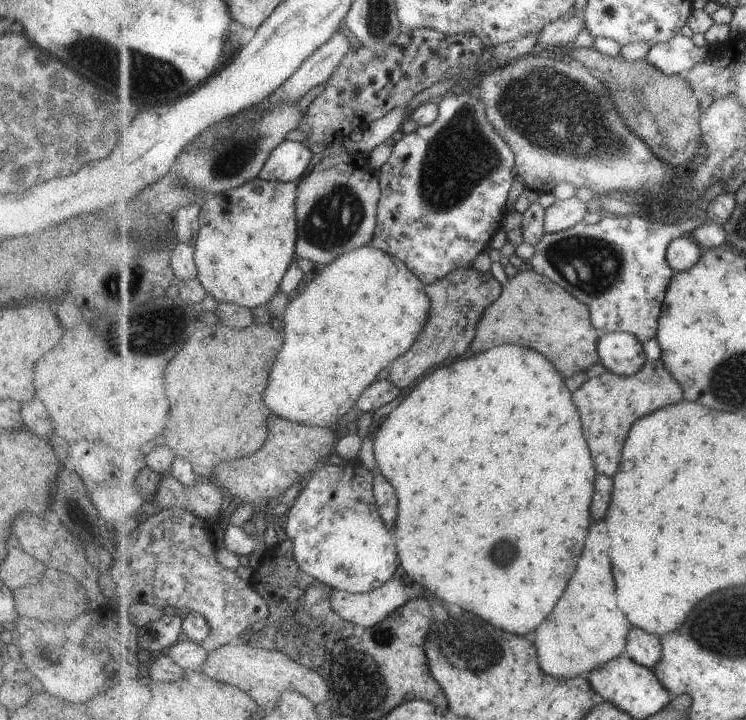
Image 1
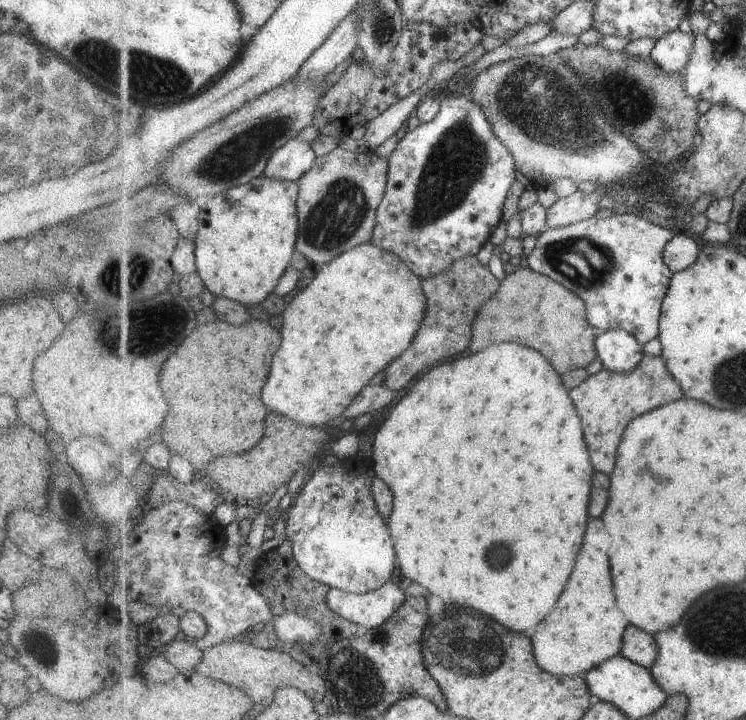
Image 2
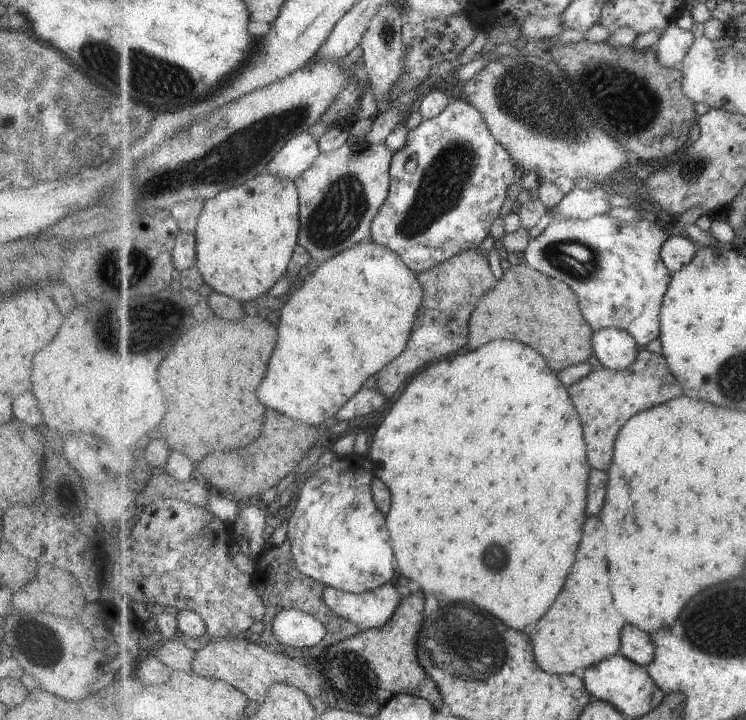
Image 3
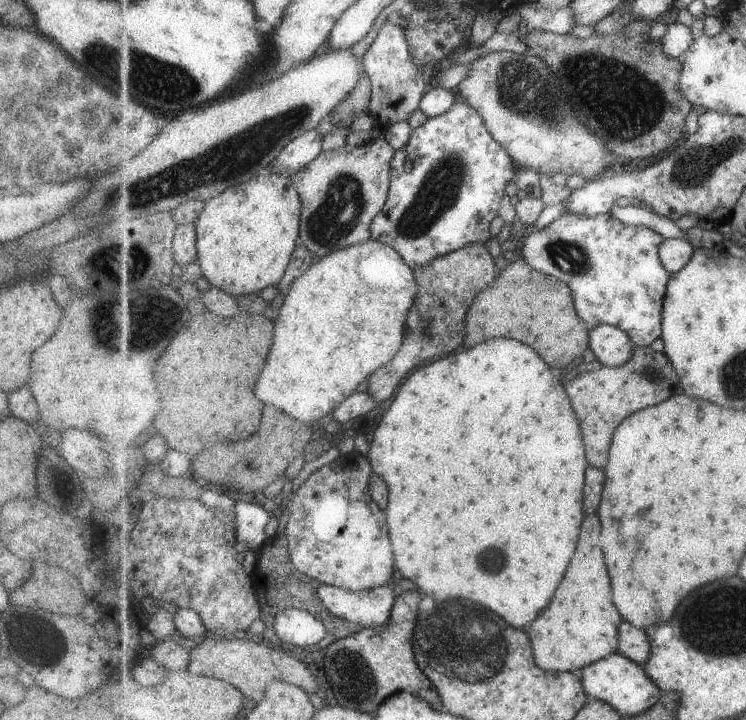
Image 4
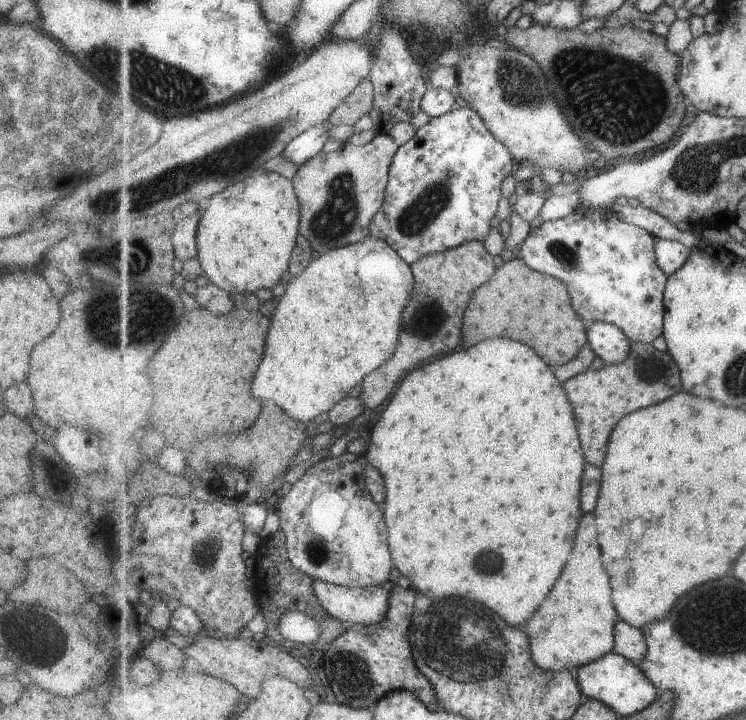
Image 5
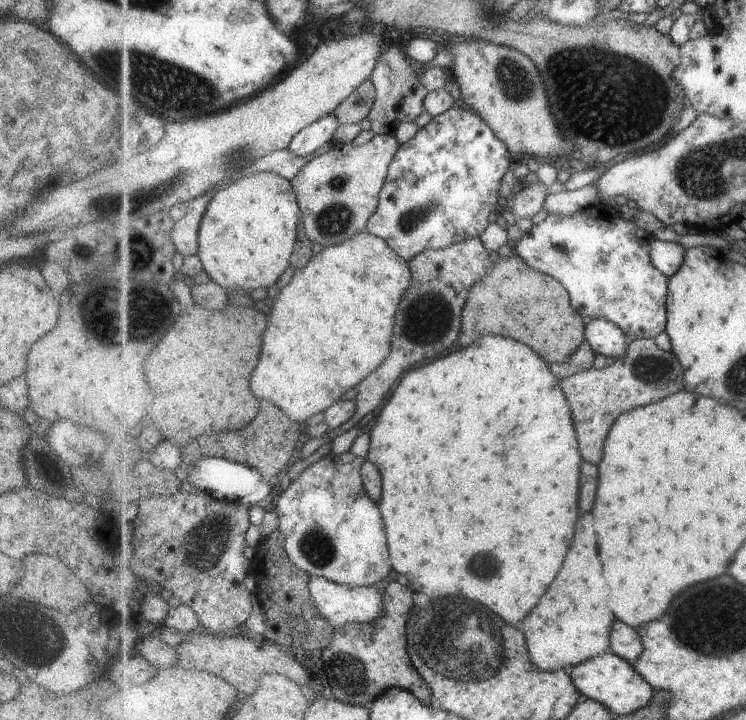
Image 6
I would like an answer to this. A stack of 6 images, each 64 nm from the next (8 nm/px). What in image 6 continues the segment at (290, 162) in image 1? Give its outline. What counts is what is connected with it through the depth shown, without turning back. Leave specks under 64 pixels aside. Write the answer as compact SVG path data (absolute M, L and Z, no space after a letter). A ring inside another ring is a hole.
M331 114L311 124L311 126L303 128L303 131L299 132L294 140L291 140L288 148L297 156L309 156L309 154L313 154L315 150L321 148L323 144L332 141L333 134L339 126L341 124L337 120L337 116Z

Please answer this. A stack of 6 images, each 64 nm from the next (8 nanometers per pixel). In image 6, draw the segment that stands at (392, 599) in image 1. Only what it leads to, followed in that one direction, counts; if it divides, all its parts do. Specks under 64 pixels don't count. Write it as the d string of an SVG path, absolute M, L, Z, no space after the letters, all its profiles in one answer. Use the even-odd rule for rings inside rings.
M312 577L311 598L319 614L337 628L348 623L374 622L383 613L383 591L371 587L351 587Z

